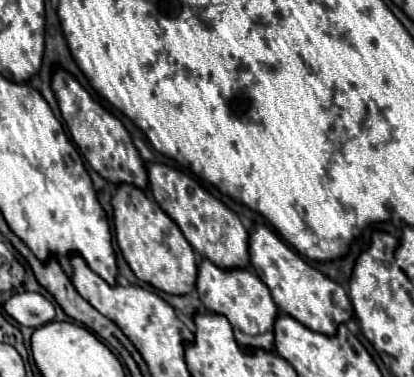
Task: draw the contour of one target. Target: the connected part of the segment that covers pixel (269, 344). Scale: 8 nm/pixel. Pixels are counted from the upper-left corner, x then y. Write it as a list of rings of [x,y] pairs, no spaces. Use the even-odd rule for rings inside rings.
[[[203,260],[197,276],[197,292],[207,312],[221,314],[229,320],[235,340],[243,352],[273,350],[275,346],[275,318],[279,314],[267,286],[259,282],[251,270],[221,270],[213,262]]]

